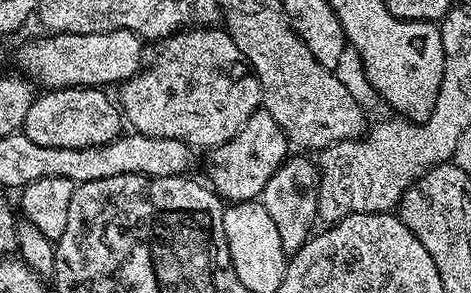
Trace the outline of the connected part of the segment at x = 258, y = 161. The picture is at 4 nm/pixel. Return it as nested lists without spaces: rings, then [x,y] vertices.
[[[267,117],[252,119],[241,129],[241,131],[237,130],[233,133],[232,136],[230,136],[230,138],[228,138],[228,140],[218,149],[218,155],[220,155],[219,197],[224,201],[227,201],[229,204],[255,200],[266,185],[268,178],[276,172],[277,167],[281,166],[282,158],[280,159],[280,154],[283,153],[285,147],[285,144],[281,142],[281,139],[280,126]]]

